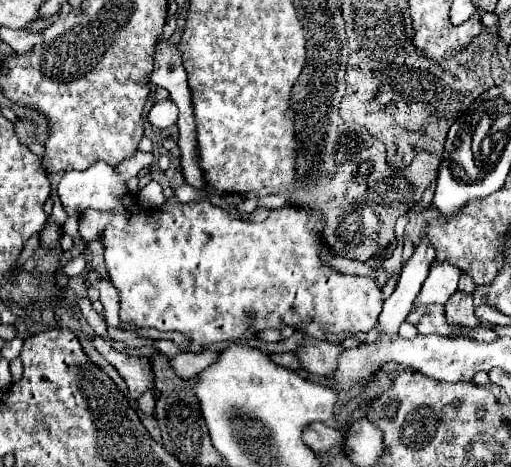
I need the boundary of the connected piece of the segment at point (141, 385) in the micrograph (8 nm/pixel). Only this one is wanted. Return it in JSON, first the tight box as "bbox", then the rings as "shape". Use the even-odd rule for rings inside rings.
{"bbox":[92,335,152,399],"shape":[[[94,335],[92,343],[96,351],[102,353],[116,367],[116,371],[124,377],[132,399],[138,399],[138,395],[142,395],[146,389],[152,389],[152,365],[148,357],[132,357],[132,355],[120,353],[110,345],[108,339],[100,335]]]}

